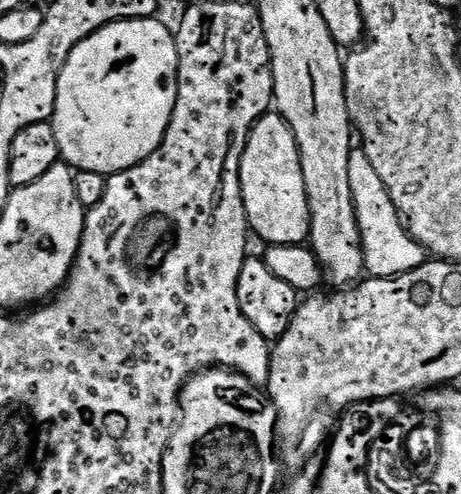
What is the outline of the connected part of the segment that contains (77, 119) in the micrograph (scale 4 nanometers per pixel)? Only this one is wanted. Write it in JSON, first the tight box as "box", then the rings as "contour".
{"box":[50,18,178,174],"contour":[[[160,18],[150,20],[123,20],[122,22],[107,24],[106,27],[99,28],[94,34],[90,34],[90,38],[78,42],[78,46],[74,46],[70,58],[66,58],[66,62],[60,71],[58,90],[56,91],[56,105],[54,106],[54,114],[50,121],[54,134],[58,138],[58,150],[60,151],[61,161],[73,170],[111,174],[114,172],[124,172],[128,168],[133,168],[138,162],[142,162],[146,159],[148,155],[160,145],[168,129],[168,123],[170,122],[172,111],[176,105],[177,70],[178,50],[176,49],[176,37],[173,29],[171,27],[168,29],[167,26],[160,21]]]}

